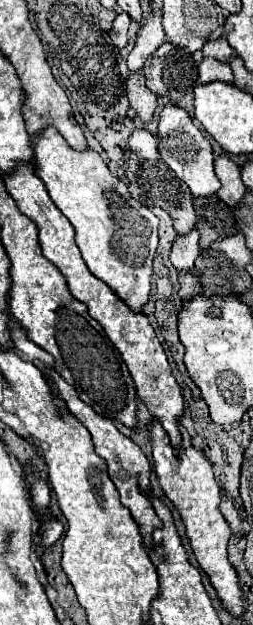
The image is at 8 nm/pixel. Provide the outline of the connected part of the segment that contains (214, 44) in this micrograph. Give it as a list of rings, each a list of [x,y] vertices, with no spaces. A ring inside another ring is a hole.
[[[225,37],[215,39],[215,41],[207,41],[201,51],[203,51],[205,57],[213,57],[213,59],[225,61],[225,63],[227,63],[227,61],[231,59],[231,55],[233,55],[233,49],[229,47],[229,43],[227,43]]]

